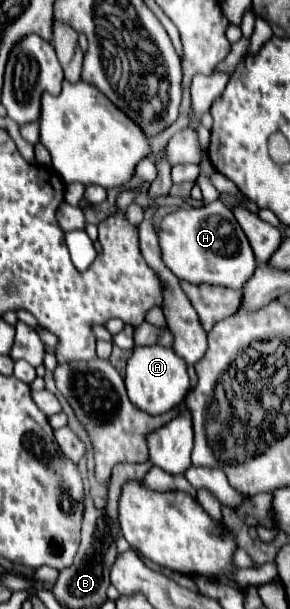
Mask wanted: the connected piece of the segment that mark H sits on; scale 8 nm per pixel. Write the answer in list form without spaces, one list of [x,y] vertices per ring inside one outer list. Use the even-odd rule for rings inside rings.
[[[220,199],[206,203],[198,209],[180,209],[166,215],[162,219],[158,237],[164,263],[172,269],[172,273],[178,279],[196,285],[210,283],[230,289],[242,289],[242,285],[250,279],[252,271],[256,269],[256,257],[242,227]]]

